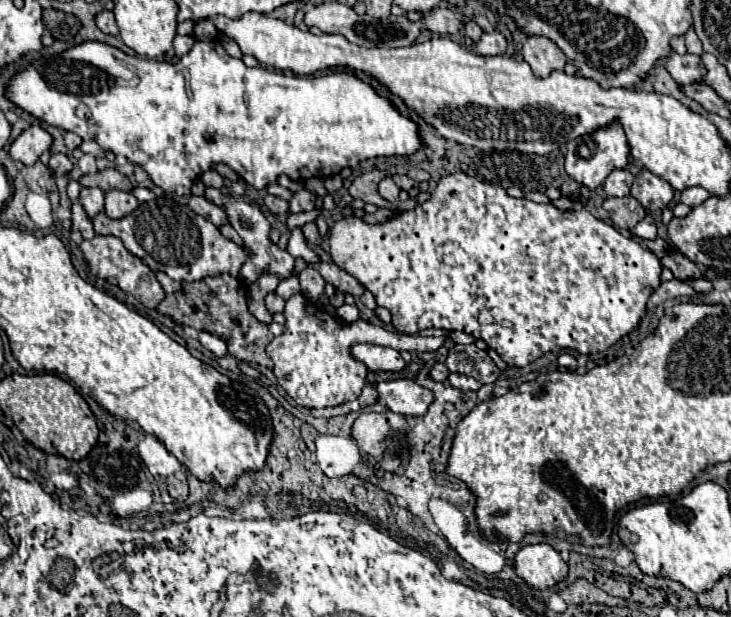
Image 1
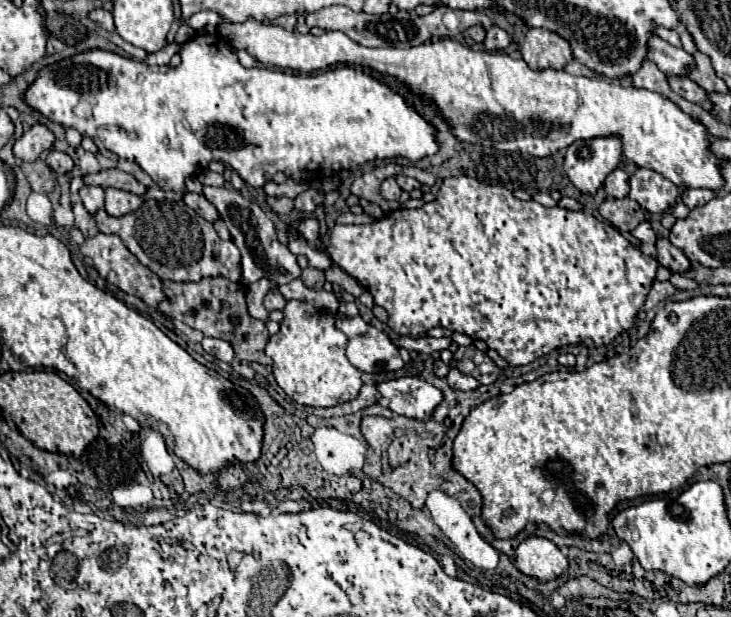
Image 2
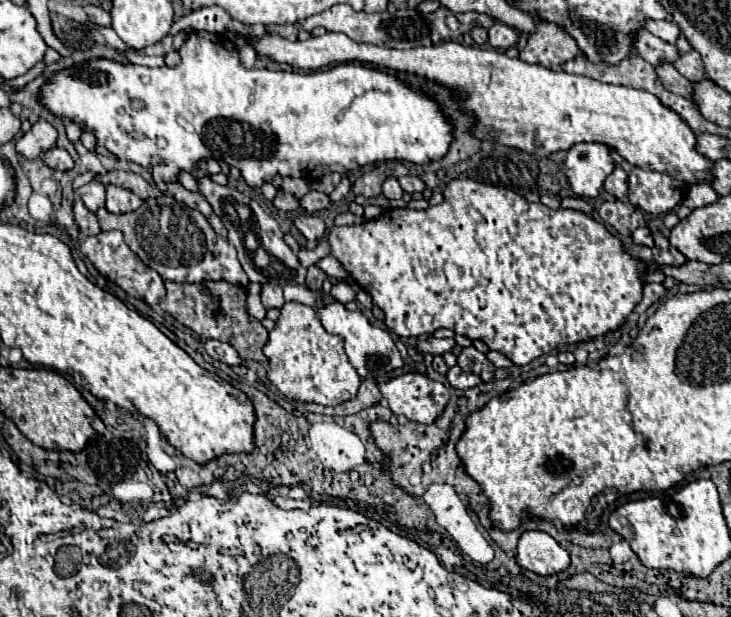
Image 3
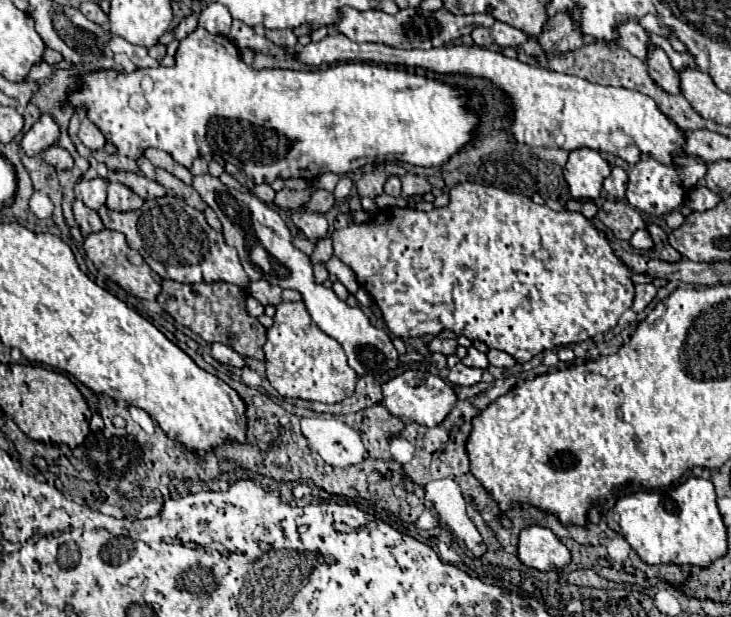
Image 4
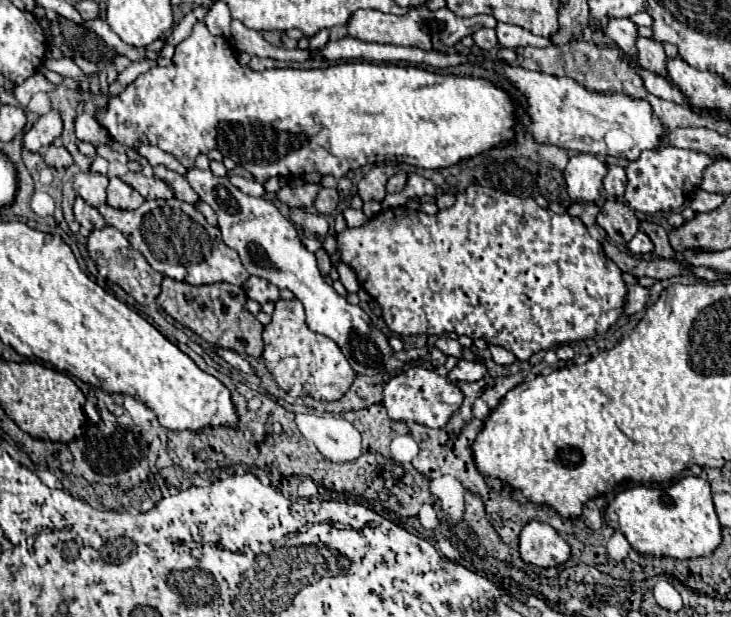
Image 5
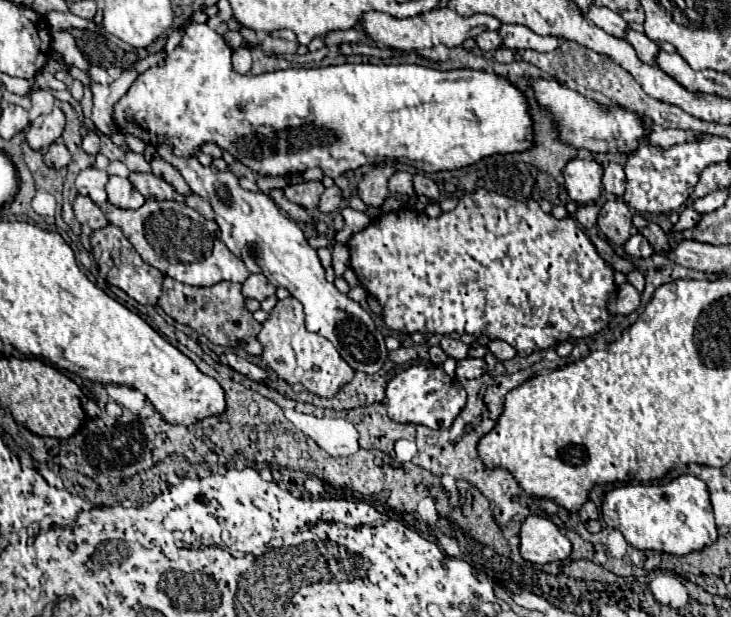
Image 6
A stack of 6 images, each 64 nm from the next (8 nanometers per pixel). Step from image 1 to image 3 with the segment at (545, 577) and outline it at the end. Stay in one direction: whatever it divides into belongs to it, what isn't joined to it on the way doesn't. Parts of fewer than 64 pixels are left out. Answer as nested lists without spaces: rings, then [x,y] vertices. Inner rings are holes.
[[[526,530],[518,540],[516,562],[526,570],[548,576],[566,570],[570,556],[548,532]]]

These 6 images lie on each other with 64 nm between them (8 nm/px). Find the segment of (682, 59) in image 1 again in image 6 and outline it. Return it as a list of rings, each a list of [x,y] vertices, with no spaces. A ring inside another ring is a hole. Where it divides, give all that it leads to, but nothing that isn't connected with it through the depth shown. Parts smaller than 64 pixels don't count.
[[[596,2],[590,4],[586,18],[590,22],[594,22],[596,26],[600,26],[602,30],[606,30],[608,34],[618,36],[618,38],[624,38],[624,28],[628,28],[628,22],[618,12],[608,10],[608,8],[600,8]]]

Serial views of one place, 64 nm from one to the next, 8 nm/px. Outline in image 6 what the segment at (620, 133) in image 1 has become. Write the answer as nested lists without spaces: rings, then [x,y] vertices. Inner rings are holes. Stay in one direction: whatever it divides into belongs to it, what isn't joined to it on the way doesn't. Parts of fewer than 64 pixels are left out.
[[[574,158],[564,170],[566,190],[578,204],[596,202],[602,194],[602,166],[592,158]]]

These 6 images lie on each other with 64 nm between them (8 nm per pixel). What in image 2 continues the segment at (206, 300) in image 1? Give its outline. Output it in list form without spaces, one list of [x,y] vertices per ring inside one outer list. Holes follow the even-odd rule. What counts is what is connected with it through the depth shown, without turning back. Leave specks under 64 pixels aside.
[[[204,278],[200,282],[172,282],[164,280],[164,294],[166,298],[158,304],[166,316],[188,324],[194,330],[200,330],[204,336],[220,338],[232,344],[236,358],[240,362],[258,362],[270,364],[272,360],[264,354],[264,346],[270,338],[264,322],[252,318],[246,310],[246,288],[242,284],[234,284],[230,280],[218,278]]]

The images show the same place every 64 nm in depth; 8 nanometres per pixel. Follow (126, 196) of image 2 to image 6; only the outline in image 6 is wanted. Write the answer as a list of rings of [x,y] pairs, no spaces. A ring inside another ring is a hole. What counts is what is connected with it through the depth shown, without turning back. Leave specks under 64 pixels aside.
[[[110,176],[108,184],[106,184],[106,192],[108,192],[108,202],[118,208],[136,210],[144,204],[144,196],[134,188],[134,184],[128,178]]]

